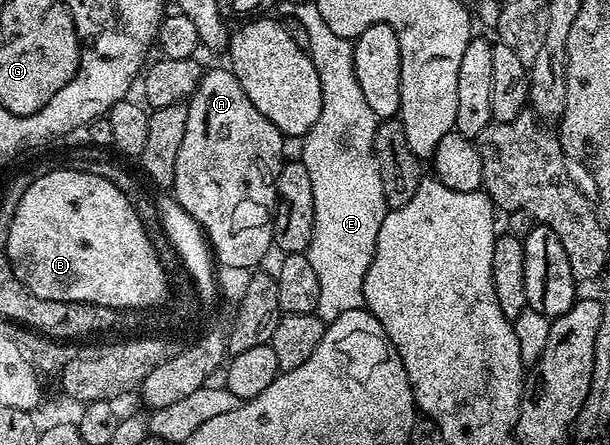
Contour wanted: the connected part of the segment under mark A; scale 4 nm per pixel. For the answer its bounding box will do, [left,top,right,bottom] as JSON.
[173,67,285,269]

